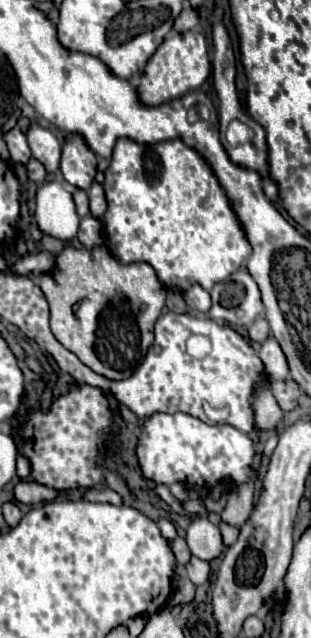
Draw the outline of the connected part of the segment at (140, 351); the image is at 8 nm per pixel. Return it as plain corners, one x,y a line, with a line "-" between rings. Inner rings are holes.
103,246
95,250
75,250
65,248
57,254
53,274
45,274
39,278
39,286
51,308
51,332
53,336
71,350
87,368
109,378
109,380
125,380
133,374
133,370
143,362
149,346
153,344
153,324
165,306
165,290
155,270
147,262
137,262
123,266
117,258
-
81,302
77,316
73,316
71,306

